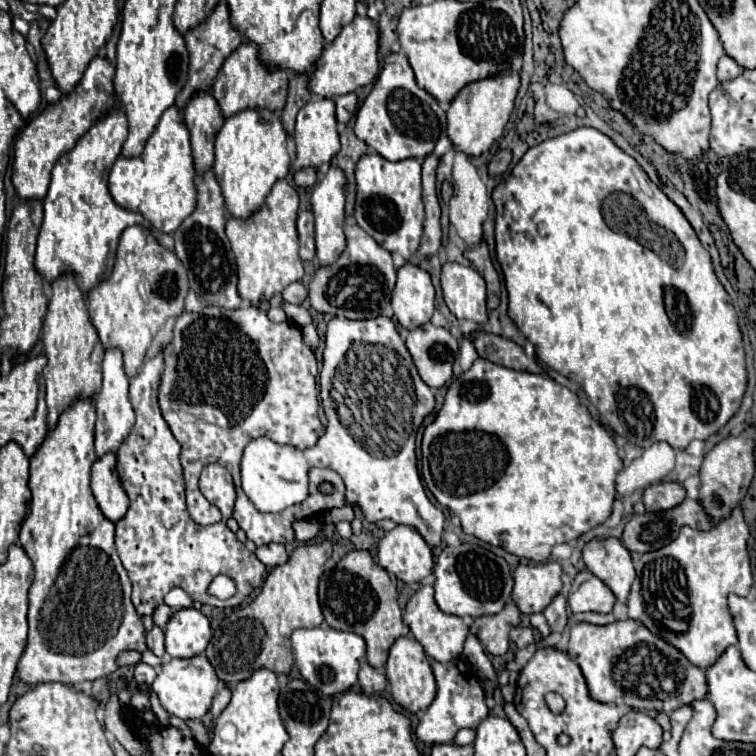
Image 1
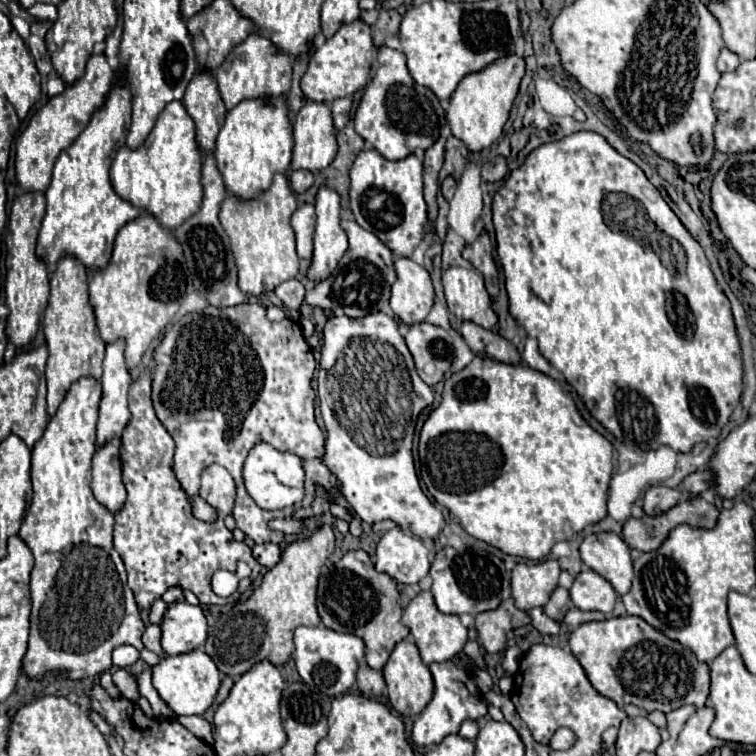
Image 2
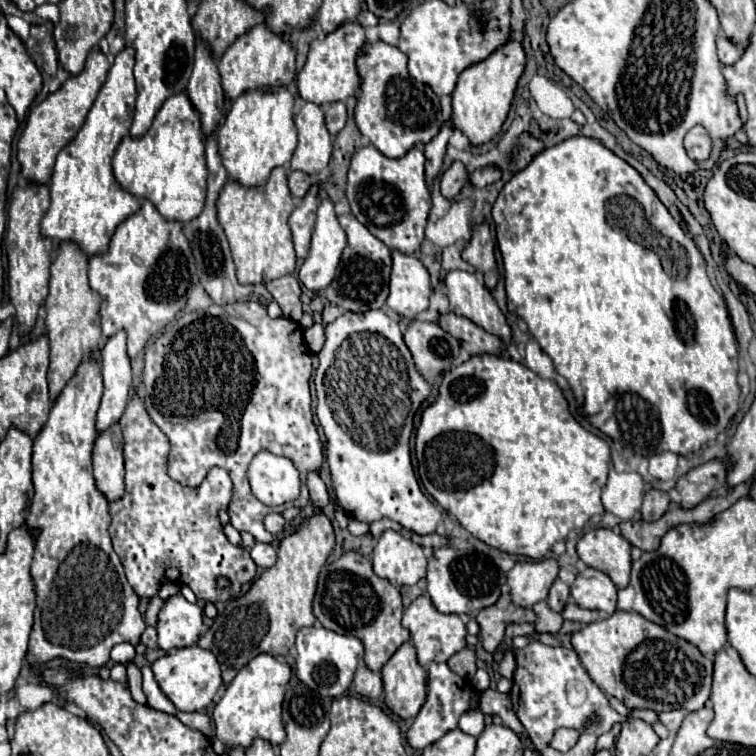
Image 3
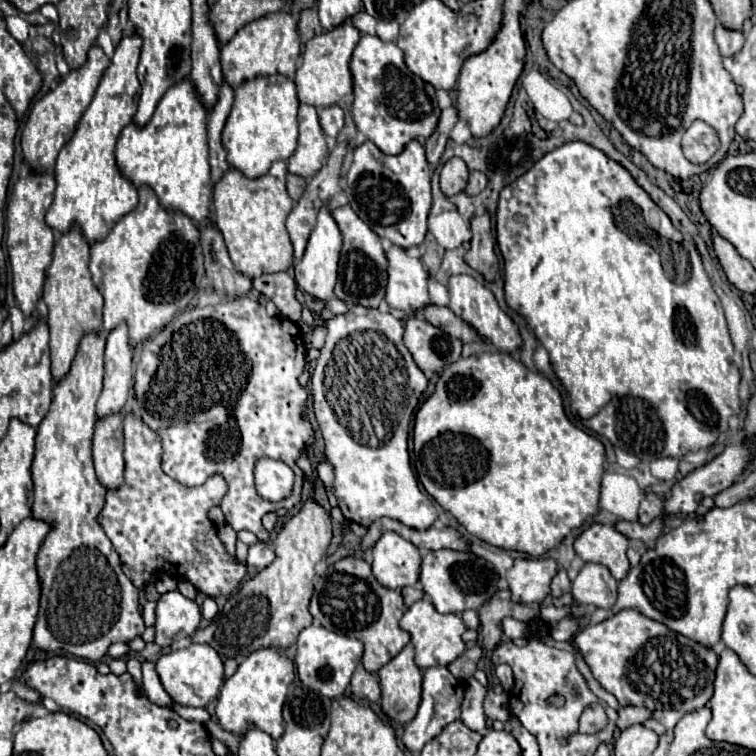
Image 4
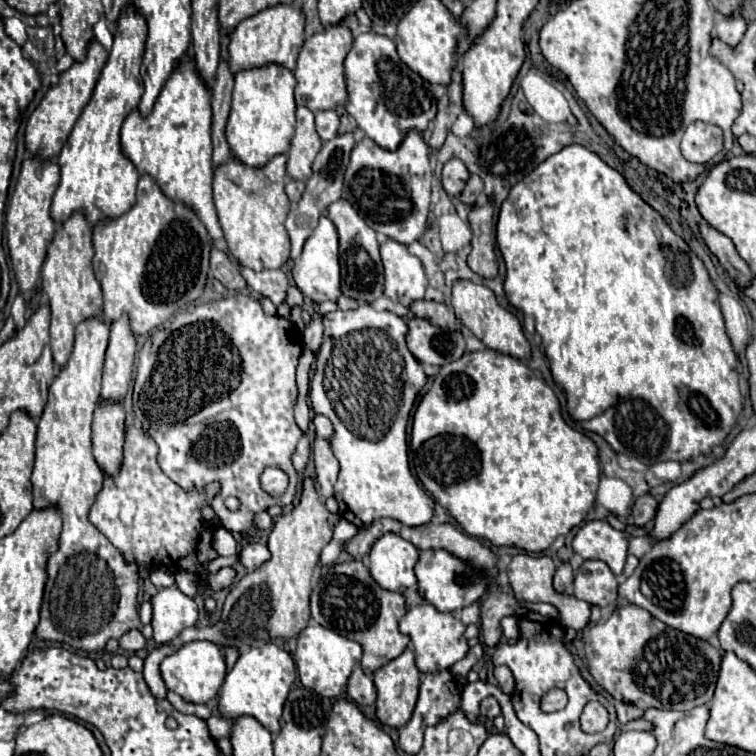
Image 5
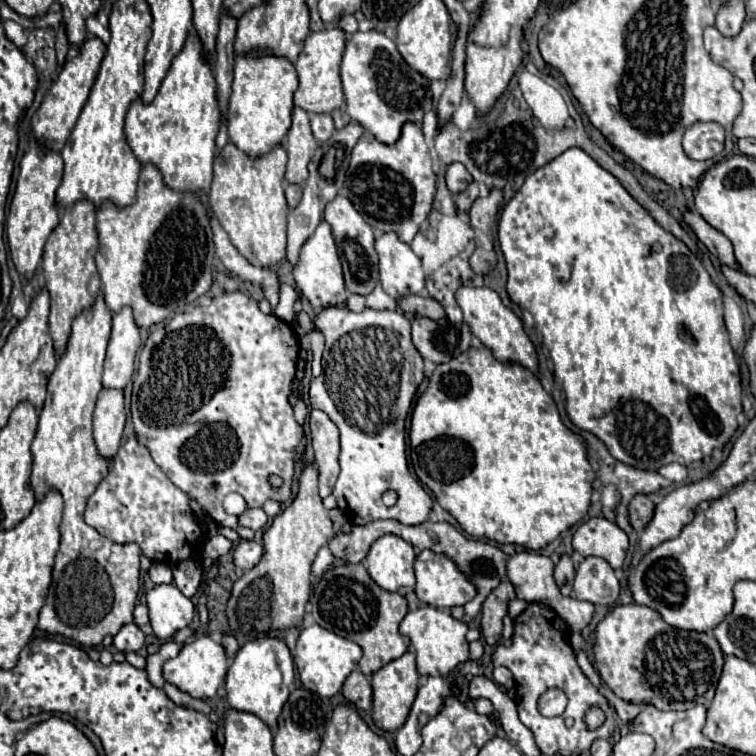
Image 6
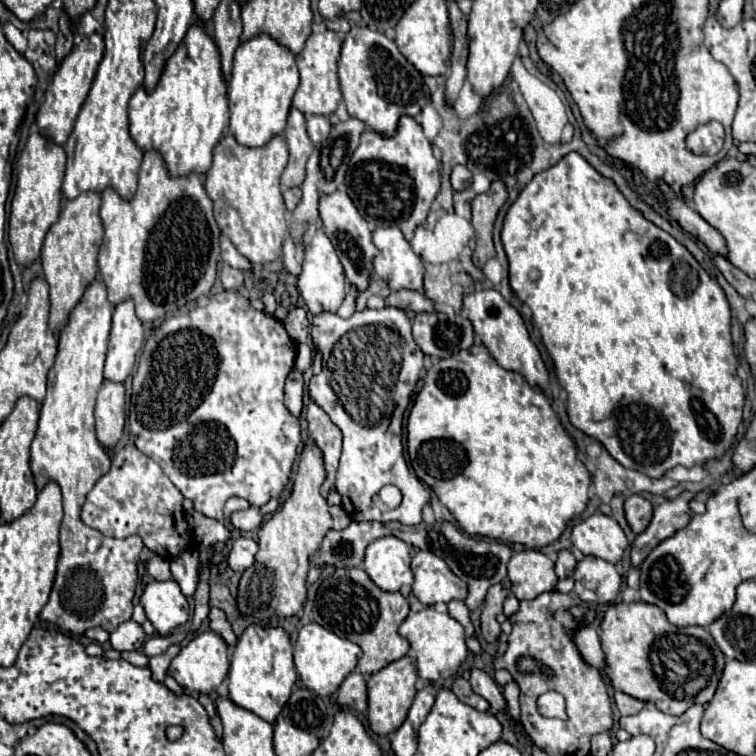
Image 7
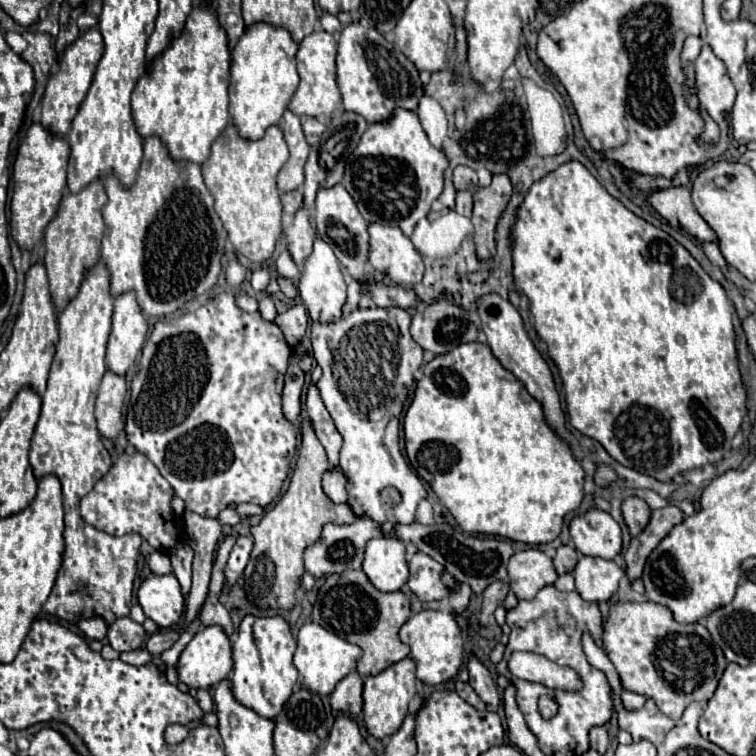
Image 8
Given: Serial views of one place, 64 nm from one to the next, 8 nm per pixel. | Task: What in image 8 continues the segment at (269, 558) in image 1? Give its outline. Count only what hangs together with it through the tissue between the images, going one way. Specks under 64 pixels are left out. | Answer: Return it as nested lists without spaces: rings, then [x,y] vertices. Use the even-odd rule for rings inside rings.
[[[238,536],[236,544],[234,544],[232,552],[230,552],[230,558],[226,562],[226,568],[224,568],[226,588],[232,588],[236,584],[236,580],[242,576],[242,572],[244,572],[244,568],[248,564],[250,552],[252,552],[252,538],[250,536]]]

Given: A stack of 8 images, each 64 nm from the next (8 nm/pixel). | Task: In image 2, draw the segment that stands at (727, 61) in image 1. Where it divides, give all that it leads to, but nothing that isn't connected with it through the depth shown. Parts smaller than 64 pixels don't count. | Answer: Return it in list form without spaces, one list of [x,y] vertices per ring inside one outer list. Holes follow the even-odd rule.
[[[726,46],[722,48],[720,56],[718,56],[718,70],[720,72],[728,72],[728,70],[736,70],[736,66],[740,64],[740,56],[734,54],[732,50],[728,50]]]

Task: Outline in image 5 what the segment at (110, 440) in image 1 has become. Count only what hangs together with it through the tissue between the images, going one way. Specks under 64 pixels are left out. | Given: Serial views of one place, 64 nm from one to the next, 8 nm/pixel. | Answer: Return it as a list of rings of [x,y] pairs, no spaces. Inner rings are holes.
[[[122,314],[112,322],[110,342],[106,350],[104,362],[104,378],[102,378],[102,398],[114,398],[118,402],[124,400],[126,390],[132,380],[134,358],[136,358],[136,334],[130,328],[128,314]]]

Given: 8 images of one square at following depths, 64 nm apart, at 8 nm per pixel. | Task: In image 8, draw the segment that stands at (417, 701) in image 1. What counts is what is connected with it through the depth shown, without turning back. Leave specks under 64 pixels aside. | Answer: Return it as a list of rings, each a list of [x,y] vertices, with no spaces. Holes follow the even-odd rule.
[[[404,658],[396,664],[392,664],[390,668],[386,668],[384,672],[380,672],[376,676],[368,676],[364,680],[364,692],[362,692],[364,708],[362,708],[362,714],[364,714],[364,726],[366,726],[368,734],[382,740],[386,736],[392,736],[402,726],[402,720],[408,714],[408,704],[416,694],[416,688],[414,688],[416,676],[414,676],[414,672],[416,672],[414,660]]]

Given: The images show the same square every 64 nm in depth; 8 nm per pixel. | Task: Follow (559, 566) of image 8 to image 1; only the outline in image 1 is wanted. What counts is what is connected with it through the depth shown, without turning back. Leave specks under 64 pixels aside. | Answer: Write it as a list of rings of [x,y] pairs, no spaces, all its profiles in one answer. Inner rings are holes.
[[[556,594],[550,606],[544,610],[544,616],[554,632],[562,632],[568,624],[568,600],[564,594]]]

